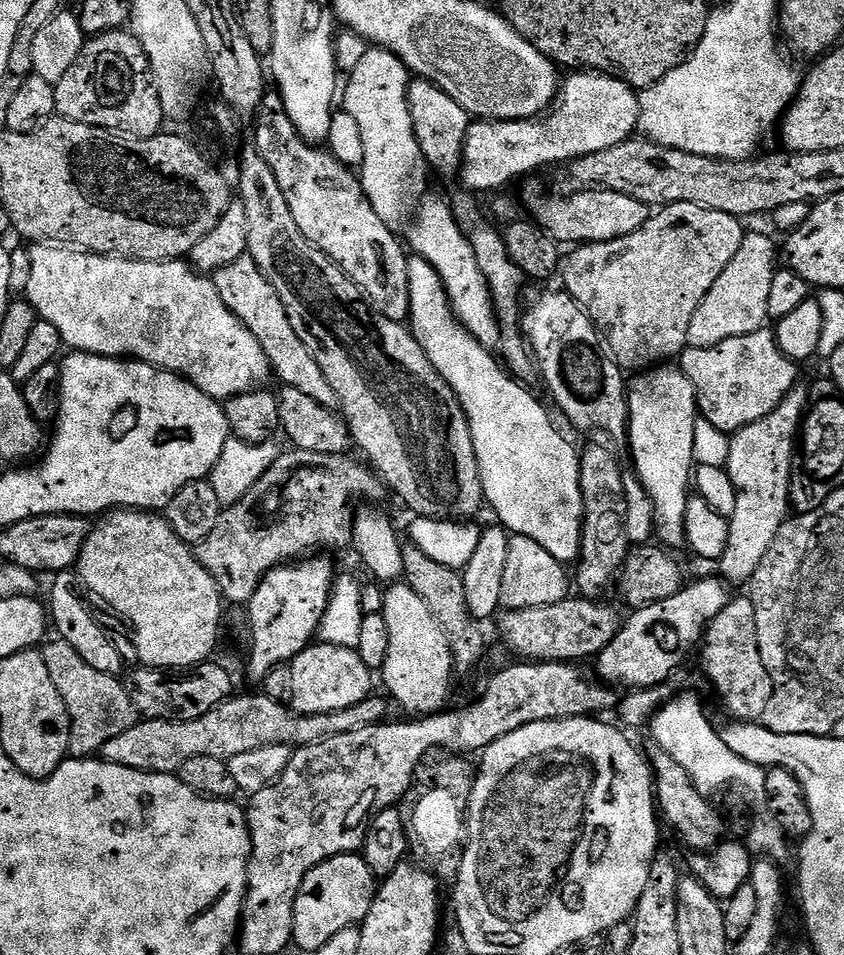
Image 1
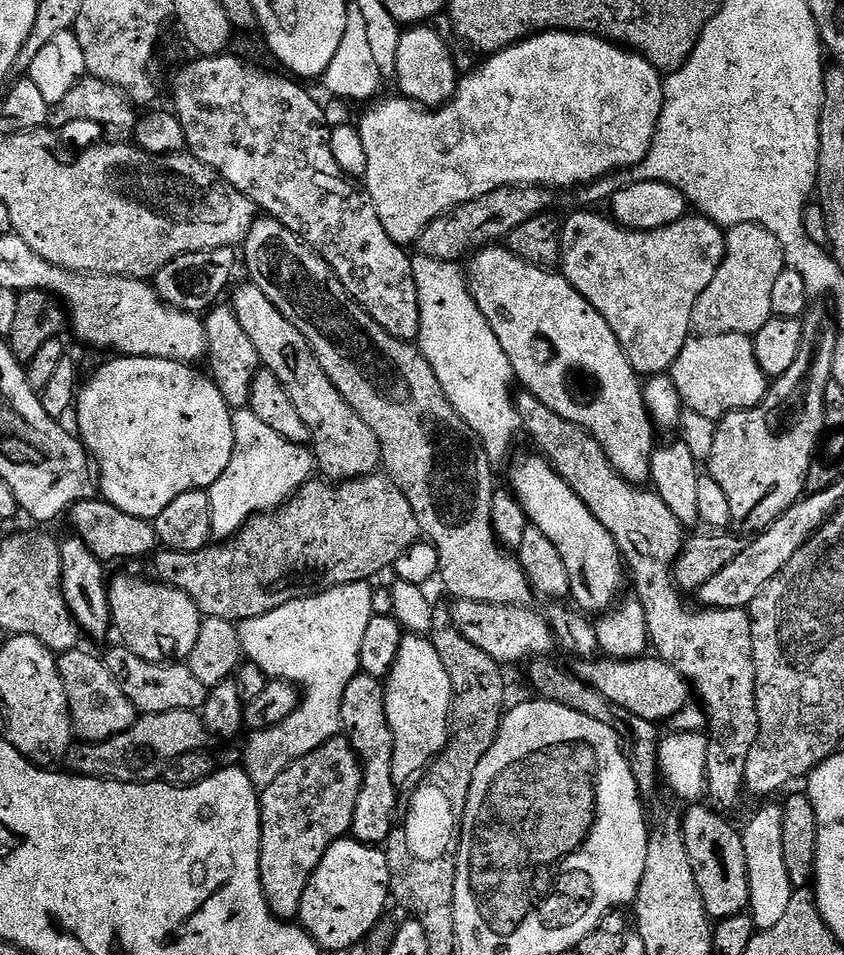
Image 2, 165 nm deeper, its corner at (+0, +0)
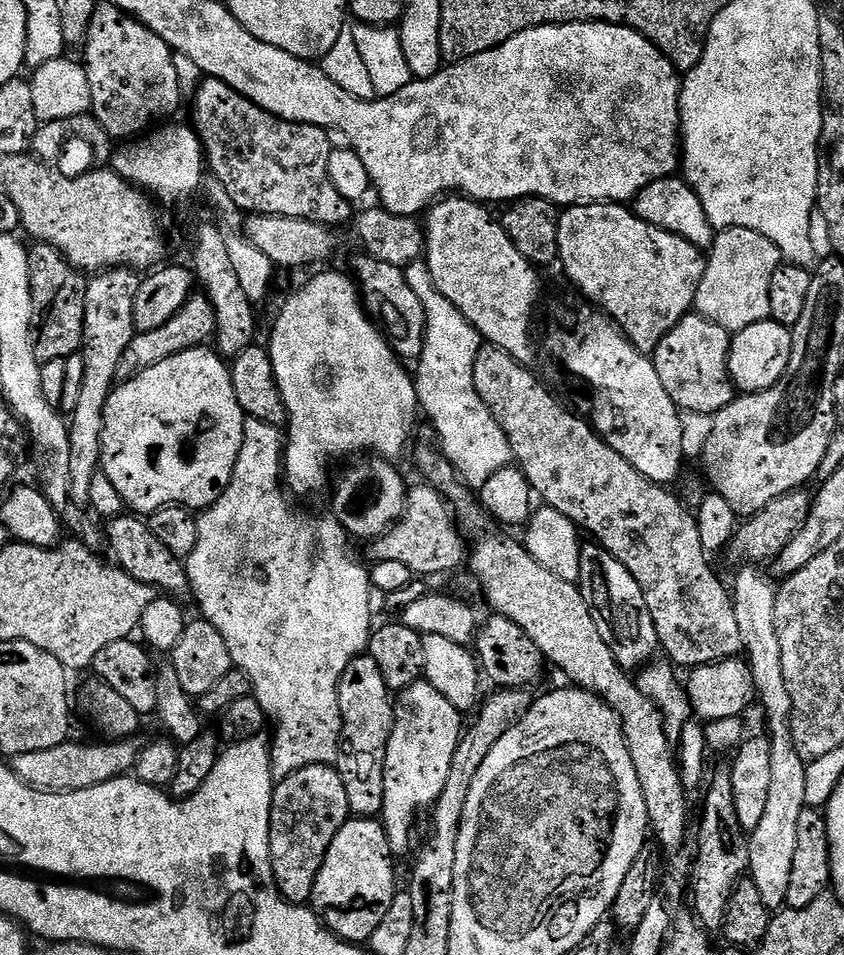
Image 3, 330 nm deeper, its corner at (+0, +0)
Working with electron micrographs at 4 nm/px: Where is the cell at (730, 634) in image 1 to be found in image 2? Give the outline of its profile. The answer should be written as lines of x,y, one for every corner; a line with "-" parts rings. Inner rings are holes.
521,391
519,395
515,397
515,402
516,411
519,412
522,421
523,431
526,433
526,436
528,432
529,438
536,443
535,451
543,456
544,459
552,465
553,470
572,487
574,494
578,494
578,498
582,498
582,502
586,502
586,506
592,511
594,518
598,518
598,522
602,522
602,526
606,526
606,530
610,530
610,534
618,546
627,571
630,573
630,584
636,587
634,599
638,602
642,602
642,610
646,610
648,639
654,652
656,648
655,655
659,657
659,659
665,660
674,670
678,670
678,674
682,674
685,680
687,680
689,685
694,689
695,695
696,692
700,695
700,697
698,697
699,703
702,705
704,711
708,713
708,731
706,733
708,749
706,750
705,768
705,782
707,784
706,796
707,799
710,798
713,800
711,803
715,805
717,809
725,810
724,808
734,807
740,800
740,792
743,793
745,791
744,775
746,774
746,758
754,746
756,735
760,729
760,723
758,722
758,706
756,705
756,667
754,666
754,650
752,649
752,620
749,618
747,611
743,608
705,607
703,610
700,610
704,612
691,612
690,609
684,608
684,604
680,600
676,600
672,604
672,592
674,593
674,551
672,552
672,548
676,548
675,550
683,549
686,539
685,525
680,524
678,518
674,518
674,513
670,511
670,506
666,506
666,502
662,502
662,498
655,490
649,490
647,487
631,484
630,482
626,482
626,478
619,476
619,474
612,469
612,464
606,458
602,446
598,446
598,442
592,439
590,433
583,432
578,426
574,426
574,422
570,422
566,418
559,416
554,410
550,410
550,406
543,404
541,400
539,400
537,396
532,395
531,392

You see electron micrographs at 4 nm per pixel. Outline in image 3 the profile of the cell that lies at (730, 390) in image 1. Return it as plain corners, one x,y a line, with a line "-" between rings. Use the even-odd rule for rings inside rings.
699,314
683,316
678,326
658,342
650,359
666,394
670,394
681,413
697,412
713,417
734,399
734,385
728,373
731,345
732,336
725,328

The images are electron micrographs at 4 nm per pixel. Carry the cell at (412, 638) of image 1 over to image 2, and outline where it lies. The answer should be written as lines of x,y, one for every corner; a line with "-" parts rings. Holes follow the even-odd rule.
405,635
398,662
384,684
386,718
394,738
392,769
397,785
404,786
420,771
427,769
436,756
448,745
452,723
452,683
438,650
428,636

